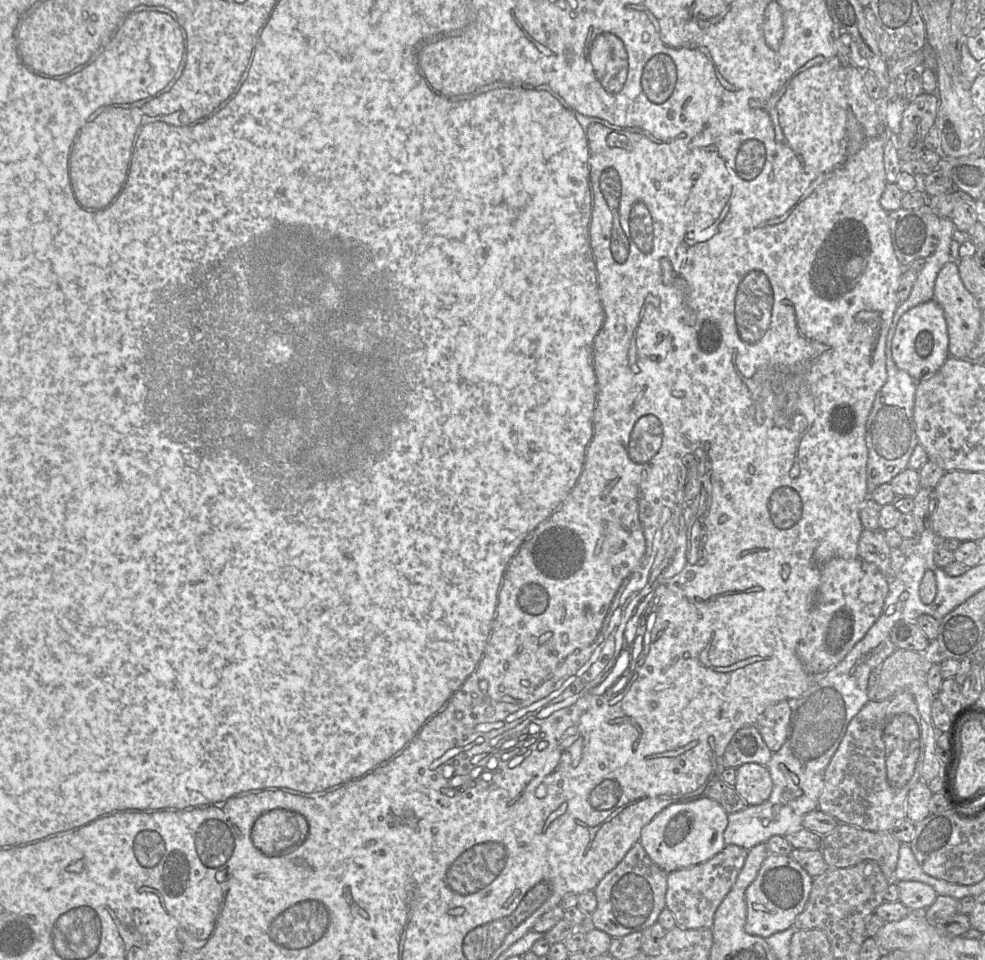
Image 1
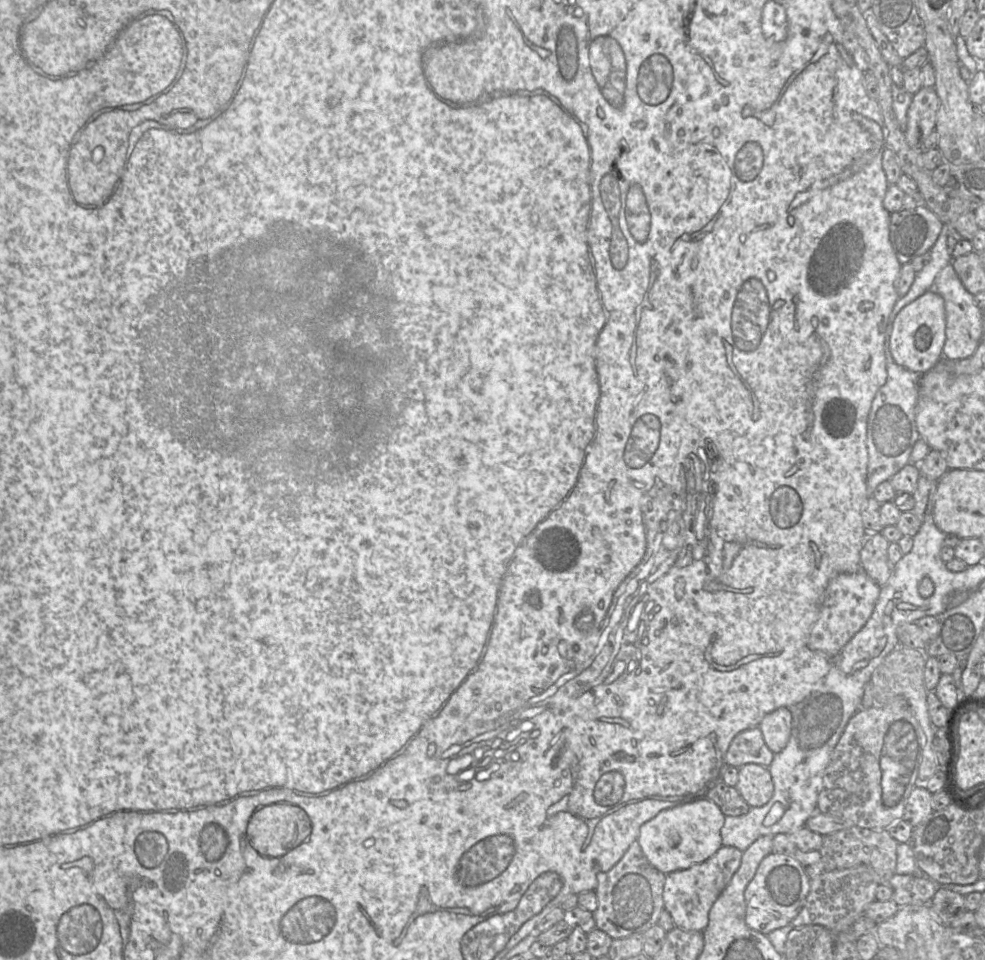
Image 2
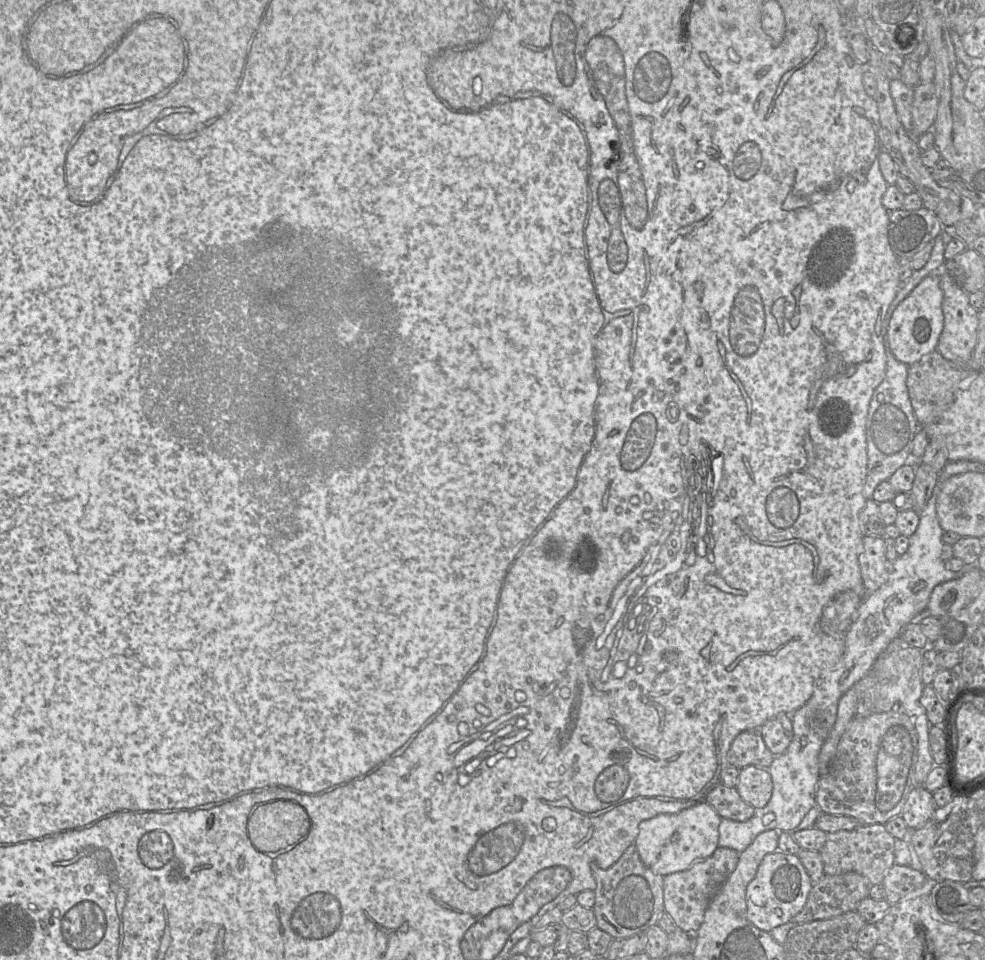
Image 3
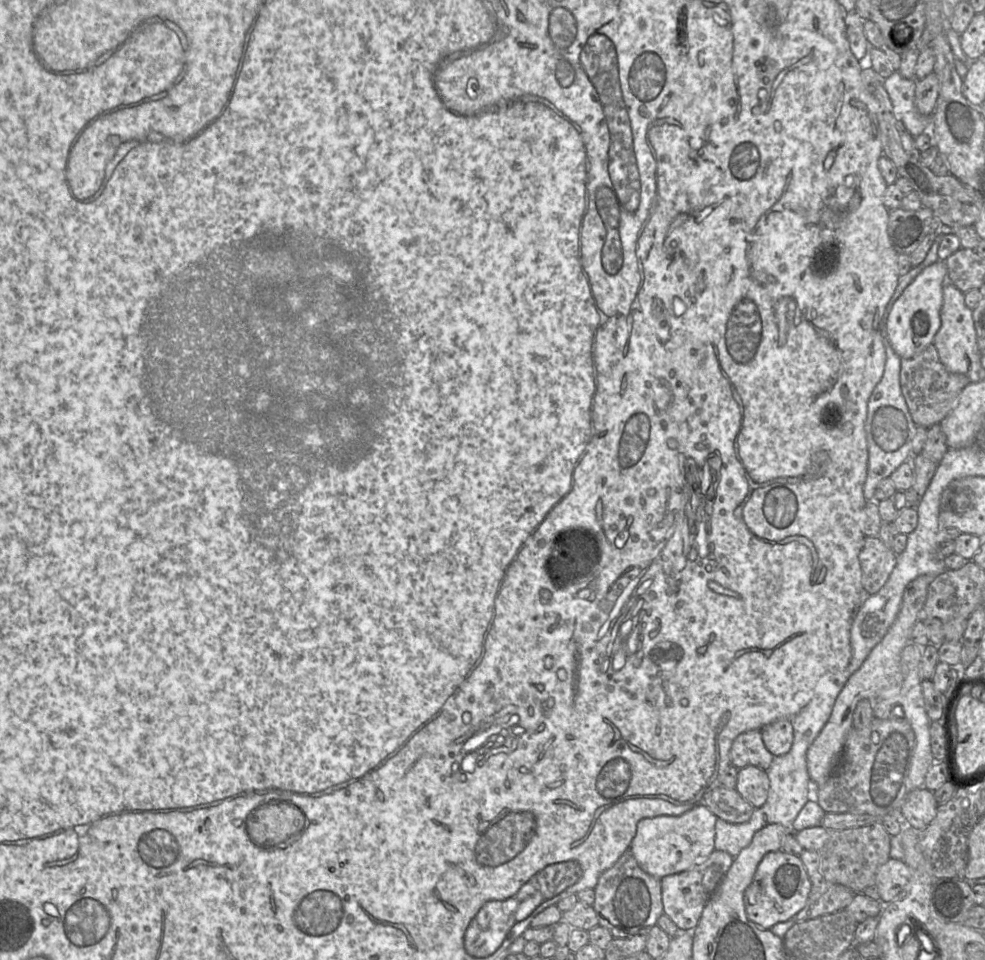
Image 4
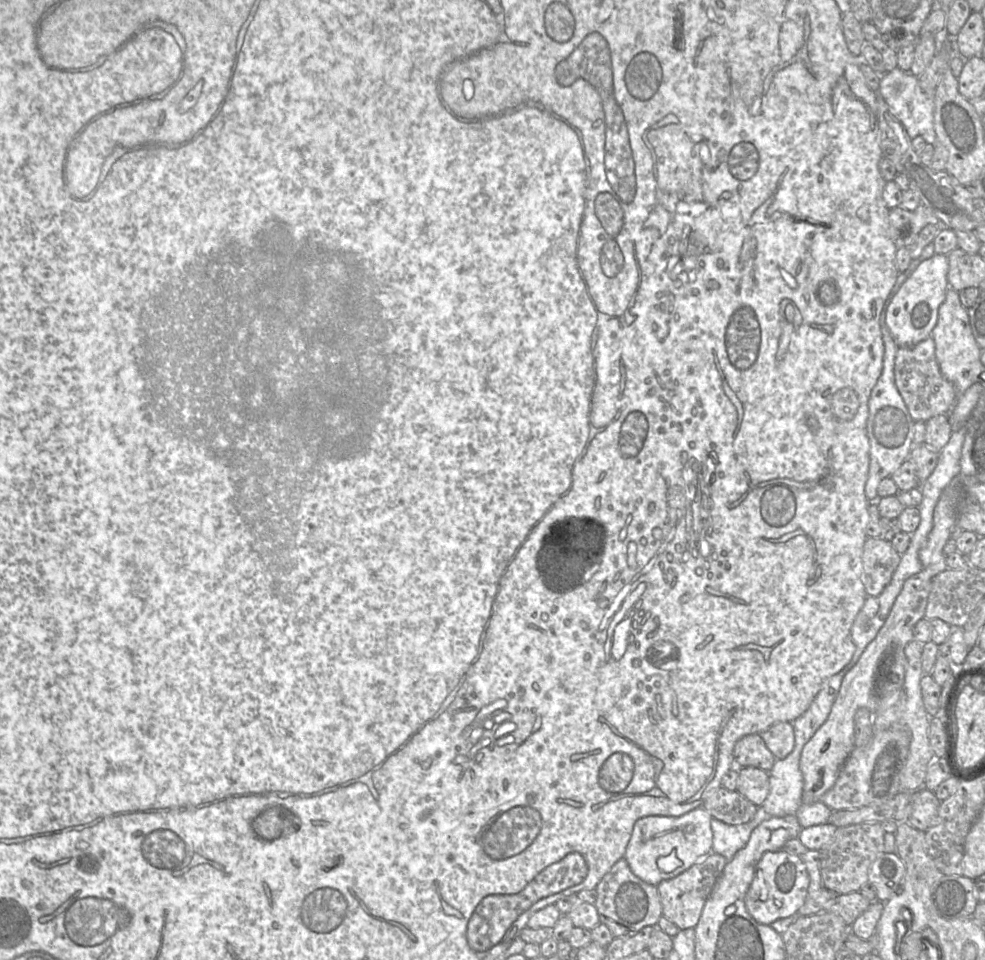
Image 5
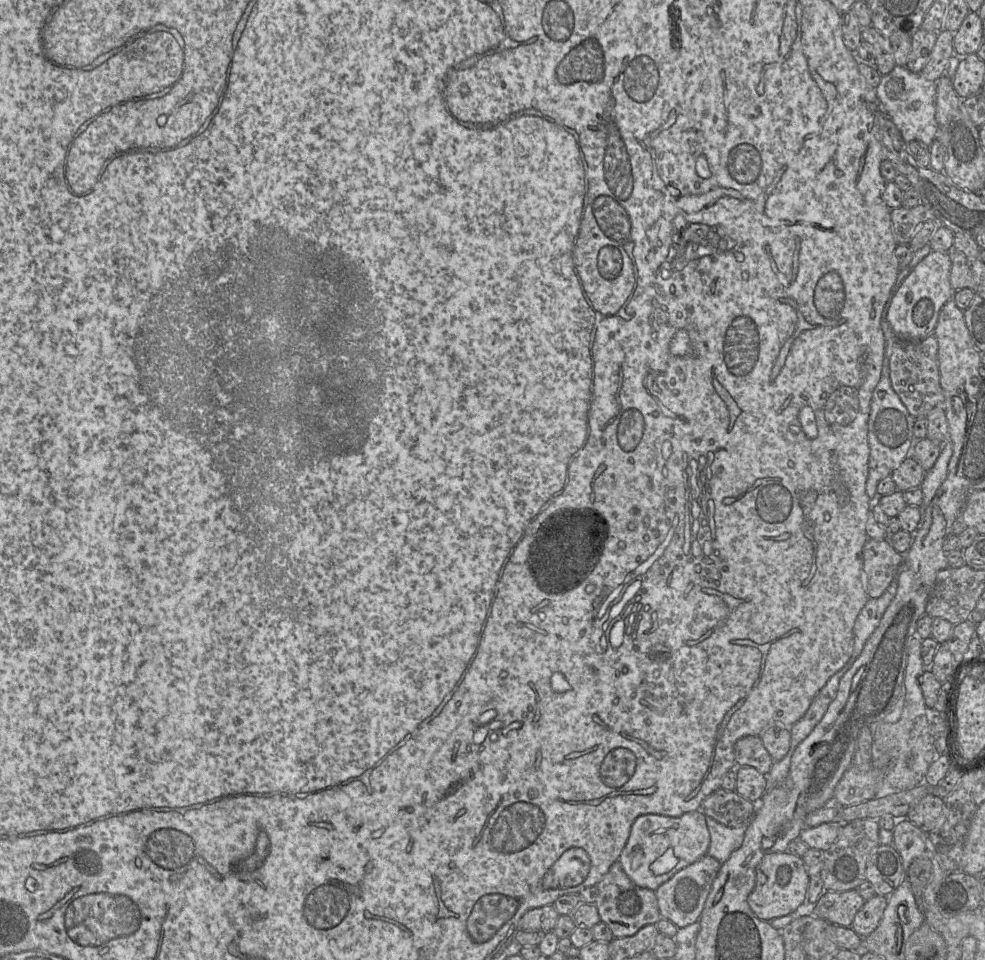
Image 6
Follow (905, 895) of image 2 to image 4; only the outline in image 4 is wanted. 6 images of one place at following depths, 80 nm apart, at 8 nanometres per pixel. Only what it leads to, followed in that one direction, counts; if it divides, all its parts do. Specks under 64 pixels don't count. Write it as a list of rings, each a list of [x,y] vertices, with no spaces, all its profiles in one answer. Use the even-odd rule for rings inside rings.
[[[890,858],[878,869],[875,877],[880,902],[885,905],[897,901],[897,895],[909,883],[910,879],[911,870],[904,860]]]

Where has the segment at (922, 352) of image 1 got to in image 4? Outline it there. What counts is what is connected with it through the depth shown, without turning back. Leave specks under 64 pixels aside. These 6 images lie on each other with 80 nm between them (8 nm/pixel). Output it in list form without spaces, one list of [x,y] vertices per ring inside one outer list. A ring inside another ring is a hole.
[[[937,260],[926,267],[903,291],[886,321],[888,340],[901,359],[912,358],[929,344],[941,326],[943,286],[947,281],[945,261]]]

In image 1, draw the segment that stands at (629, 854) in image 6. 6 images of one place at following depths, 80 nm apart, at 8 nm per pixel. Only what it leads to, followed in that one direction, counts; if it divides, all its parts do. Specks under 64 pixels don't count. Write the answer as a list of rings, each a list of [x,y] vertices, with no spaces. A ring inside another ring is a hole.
[[[704,797],[672,803],[660,811],[641,830],[639,842],[649,858],[667,874],[682,868],[689,868],[703,863],[718,854],[726,845],[724,831],[728,824],[728,813],[715,800]]]

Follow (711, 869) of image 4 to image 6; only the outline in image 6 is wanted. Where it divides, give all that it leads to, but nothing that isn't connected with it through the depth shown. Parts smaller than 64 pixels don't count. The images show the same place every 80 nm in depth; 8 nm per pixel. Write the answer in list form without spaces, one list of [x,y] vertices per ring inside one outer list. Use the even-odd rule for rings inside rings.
[[[705,855],[677,871],[668,881],[661,884],[655,890],[661,917],[670,920],[678,928],[698,921],[721,865],[715,858]]]

